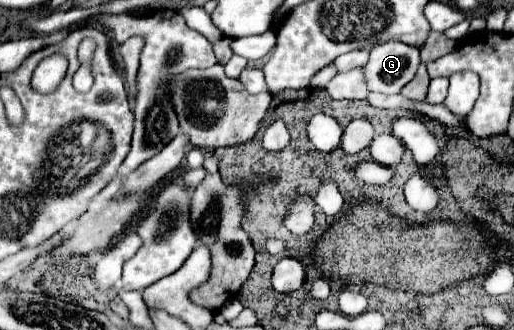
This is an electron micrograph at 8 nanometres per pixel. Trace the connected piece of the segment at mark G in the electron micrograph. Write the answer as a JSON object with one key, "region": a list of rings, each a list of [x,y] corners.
{"region":[[[385,42],[371,48],[371,58],[365,64],[367,86],[371,92],[397,94],[413,80],[421,64],[419,50],[403,42]]]}

